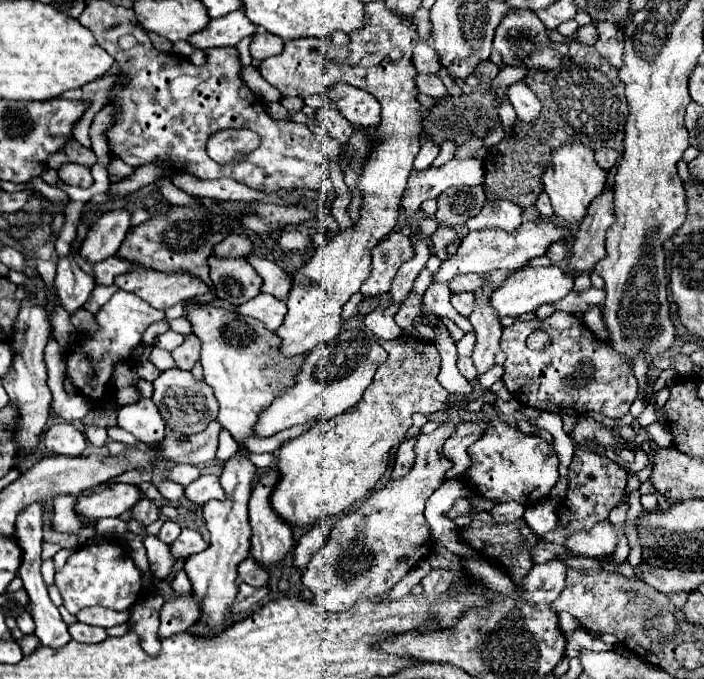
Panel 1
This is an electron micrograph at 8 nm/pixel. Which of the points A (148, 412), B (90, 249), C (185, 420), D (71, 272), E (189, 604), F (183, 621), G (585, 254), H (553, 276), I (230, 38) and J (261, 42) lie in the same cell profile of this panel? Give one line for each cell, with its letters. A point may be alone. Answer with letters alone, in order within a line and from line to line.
A
B
C
D
E F
G
H
I
J

